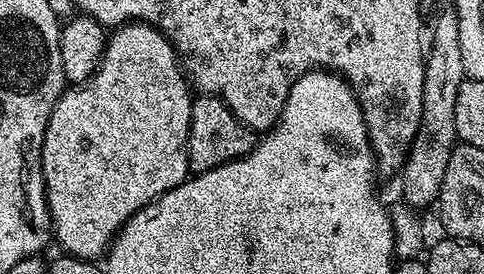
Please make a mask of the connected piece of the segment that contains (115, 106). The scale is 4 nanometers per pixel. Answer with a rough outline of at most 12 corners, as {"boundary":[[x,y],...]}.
{"boundary":[[160,28],[108,37],[54,106],[55,240],[85,258],[190,175],[193,96]]}

